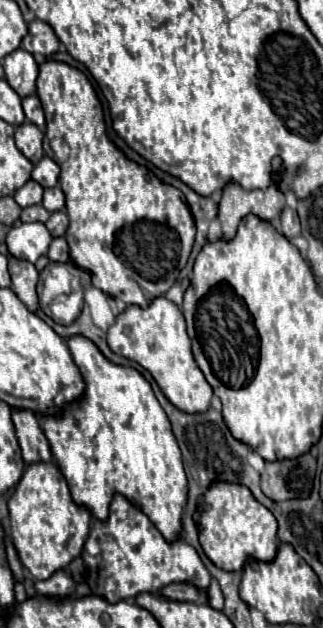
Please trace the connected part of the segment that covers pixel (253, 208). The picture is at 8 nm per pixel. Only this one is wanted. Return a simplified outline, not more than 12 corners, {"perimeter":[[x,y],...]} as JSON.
{"perimeter":[[230,182],[218,206],[222,240],[256,214],[274,222],[284,210],[276,186],[246,192]]}

